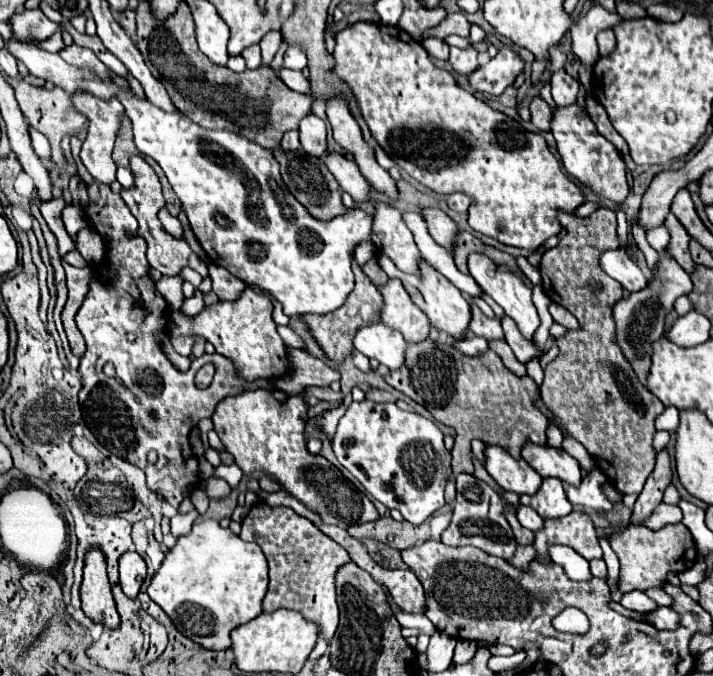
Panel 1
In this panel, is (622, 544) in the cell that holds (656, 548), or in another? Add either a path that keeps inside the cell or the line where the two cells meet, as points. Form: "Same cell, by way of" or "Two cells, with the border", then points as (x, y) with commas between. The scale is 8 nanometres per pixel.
Same cell, by way of (637, 550)

